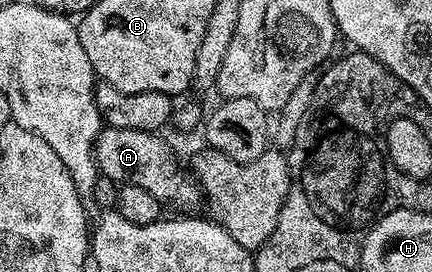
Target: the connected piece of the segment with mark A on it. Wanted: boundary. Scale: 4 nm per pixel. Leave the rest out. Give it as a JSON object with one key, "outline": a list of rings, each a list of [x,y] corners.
{"outline":[[[106,126],[99,134],[94,145],[94,158],[98,161],[98,169],[103,179],[114,184],[136,185],[150,192],[160,203],[167,207],[175,206],[178,212],[194,212],[199,205],[203,205],[202,188],[198,184],[197,178],[189,169],[186,170],[178,163],[178,158],[174,155],[174,150],[162,139],[161,133],[153,130],[137,130],[136,128],[112,128]]]}

